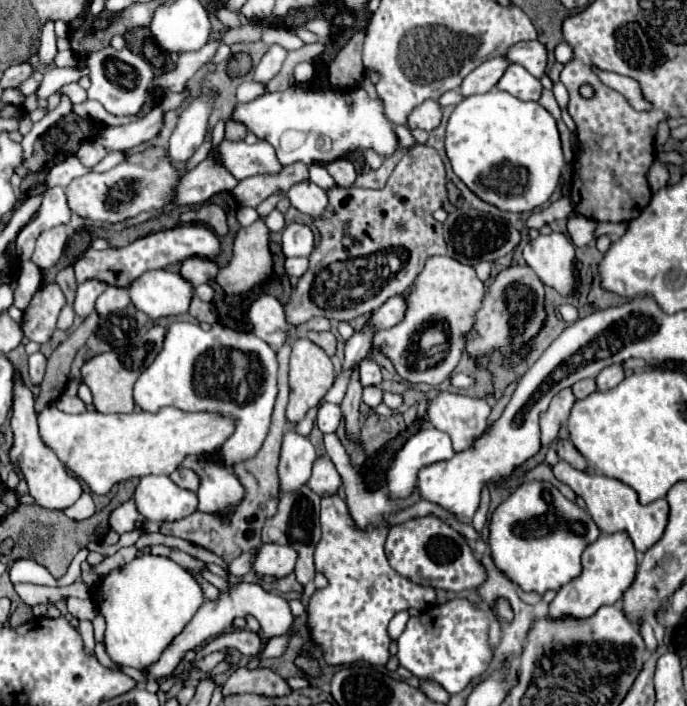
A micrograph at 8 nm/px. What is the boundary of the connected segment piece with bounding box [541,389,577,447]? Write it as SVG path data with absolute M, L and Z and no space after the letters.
M563 389L561 393L557 393L553 399L551 399L551 405L549 409L541 415L541 445L547 447L559 433L559 427L561 423L567 421L569 417L569 411L575 403L575 395L571 389Z

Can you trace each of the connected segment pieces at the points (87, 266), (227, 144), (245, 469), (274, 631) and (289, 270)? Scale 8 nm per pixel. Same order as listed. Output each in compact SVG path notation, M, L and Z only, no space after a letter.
M197 223L179 225L175 229L165 229L165 231L157 231L147 237L141 237L121 249L109 247L105 251L95 251L89 247L75 261L75 277L77 277L77 283L83 283L85 279L99 279L99 281L105 281L115 287L127 287L145 271L165 269L167 265L181 263L181 261L185 261L189 257L197 257L197 255L203 259L217 259L219 253L221 253L221 247L219 247L219 239L213 233L213 229L209 229L205 225L197 225Z
M223 141L219 145L219 161L235 179L245 179L259 173L275 175L283 169L275 157L275 149L263 141L253 145L247 145L245 141Z
M287 337L287 341L283 343L283 347L277 349L277 361L279 361L277 385L279 385L279 393L277 393L277 401L275 401L275 409L273 409L273 417L271 417L269 435L267 435L263 447L257 451L255 457L245 459L245 461L239 461L233 467L235 477L239 479L239 483L245 489L243 499L235 505L235 509L231 511L229 517L195 511L193 515L185 517L185 519L179 519L179 521L173 521L173 523L163 523L159 527L159 533L173 535L173 537L181 537L181 539L185 539L185 541L189 541L193 545L199 545L199 547L215 553L217 557L221 557L227 563L231 563L241 553L245 553L245 551L261 545L261 527L263 527L263 523L265 523L267 517L273 517L277 513L277 497L279 497L277 465L279 465L281 437L283 437L283 429L285 429L285 423L287 423L285 407L287 407L287 399L289 399L289 387L287 387L289 353L291 353L291 341Z
M239 583L237 587L231 587L229 593L221 593L217 601L205 601L203 607L193 615L191 623L187 623L187 627L171 641L171 647L167 647L167 651L163 651L163 655L159 657L159 661L151 663L151 667L143 669L145 679L165 679L171 677L173 671L177 669L177 665L183 661L185 653L199 647L201 643L205 643L207 639L211 639L213 635L223 633L225 629L231 629L231 623L235 617L245 617L245 615L253 615L259 623L261 623L261 633L265 639L273 639L277 635L285 635L295 617L289 609L289 603L275 593L267 593L259 583Z
M293 257L293 259L285 259L285 273L289 277L301 277L309 267L309 259L307 257Z

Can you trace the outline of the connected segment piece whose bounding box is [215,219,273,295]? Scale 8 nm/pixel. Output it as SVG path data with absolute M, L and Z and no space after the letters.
M257 219L253 225L239 229L235 237L235 245L233 245L233 257L227 267L219 269L215 281L223 287L225 293L239 295L239 293L249 291L253 285L261 283L271 273L271 267L273 267L273 261L269 253L269 229L265 227L261 219Z

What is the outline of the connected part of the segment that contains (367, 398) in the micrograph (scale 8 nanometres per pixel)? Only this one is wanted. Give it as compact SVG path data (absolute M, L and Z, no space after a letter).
M365 387L363 389L363 403L369 407L377 407L381 403L383 391L379 387Z

